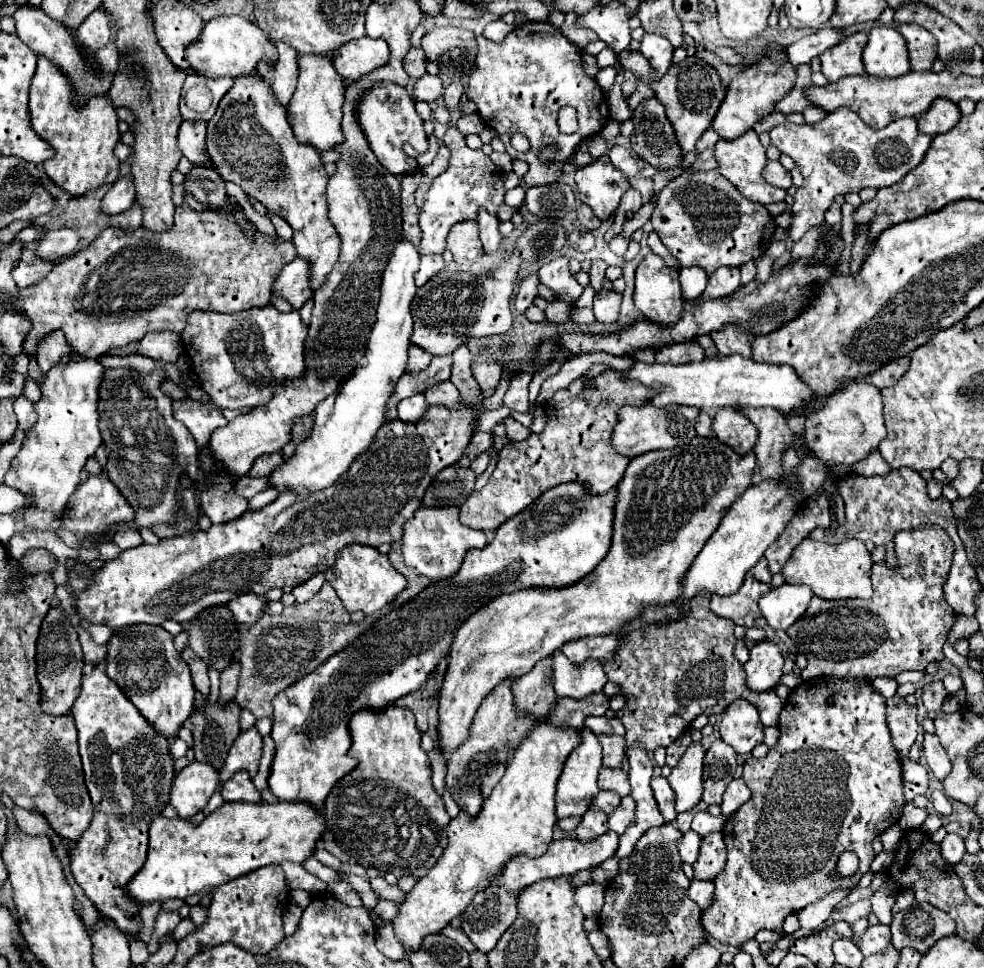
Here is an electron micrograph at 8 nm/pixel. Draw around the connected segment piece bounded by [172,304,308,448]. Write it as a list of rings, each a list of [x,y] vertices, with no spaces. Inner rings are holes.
[[[272,304],[238,314],[194,310],[180,336],[186,356],[192,362],[192,370],[200,380],[200,388],[208,394],[208,402],[192,400],[188,396],[184,400],[174,400],[172,408],[174,418],[190,430],[198,448],[204,448],[208,436],[222,426],[220,410],[264,406],[274,398],[278,386],[306,374],[304,344],[308,326],[300,320],[296,310],[282,314]],[[268,370],[274,382],[268,382]]]

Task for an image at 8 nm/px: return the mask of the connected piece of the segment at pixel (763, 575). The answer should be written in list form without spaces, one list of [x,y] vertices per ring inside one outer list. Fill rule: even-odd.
[[[760,558],[760,562],[758,562],[750,572],[754,574],[756,580],[760,580],[760,582],[764,582],[764,584],[770,584],[770,580],[772,580],[772,574],[770,574],[768,560],[766,560],[766,558]]]

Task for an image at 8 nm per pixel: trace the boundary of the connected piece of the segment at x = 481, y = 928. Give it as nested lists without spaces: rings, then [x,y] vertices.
[[[606,832],[600,838],[588,842],[588,844],[580,844],[578,840],[552,840],[552,844],[548,846],[548,852],[544,856],[540,856],[540,860],[512,860],[512,864],[508,864],[508,872],[504,872],[504,876],[498,878],[496,884],[492,884],[492,888],[486,888],[484,892],[476,894],[472,904],[464,910],[462,914],[462,930],[466,932],[466,936],[472,940],[472,944],[480,950],[480,952],[490,952],[498,938],[504,934],[504,930],[516,920],[516,902],[520,892],[538,882],[538,880],[546,880],[546,878],[558,878],[558,876],[574,876],[580,870],[586,870],[594,864],[600,864],[604,860],[608,860],[610,856],[614,856],[618,848],[618,834],[616,832]]]

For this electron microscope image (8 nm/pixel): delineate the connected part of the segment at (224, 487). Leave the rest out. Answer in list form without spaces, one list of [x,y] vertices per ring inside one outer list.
[[[226,480],[216,484],[216,488],[208,490],[204,496],[200,496],[200,504],[204,514],[212,520],[212,524],[224,524],[230,520],[236,520],[248,510],[248,502],[240,500],[238,496],[232,496],[234,480]]]

